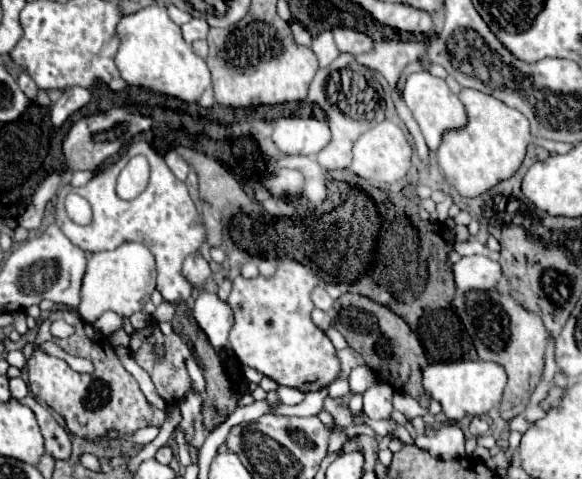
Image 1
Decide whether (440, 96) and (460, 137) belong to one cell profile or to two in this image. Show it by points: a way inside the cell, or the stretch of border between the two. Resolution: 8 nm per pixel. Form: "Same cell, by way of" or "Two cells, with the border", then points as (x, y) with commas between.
Two cells, with the border (434, 155), (441, 145), (442, 135), (447, 130), (462, 128), (467, 123), (466, 110), (458, 94)

